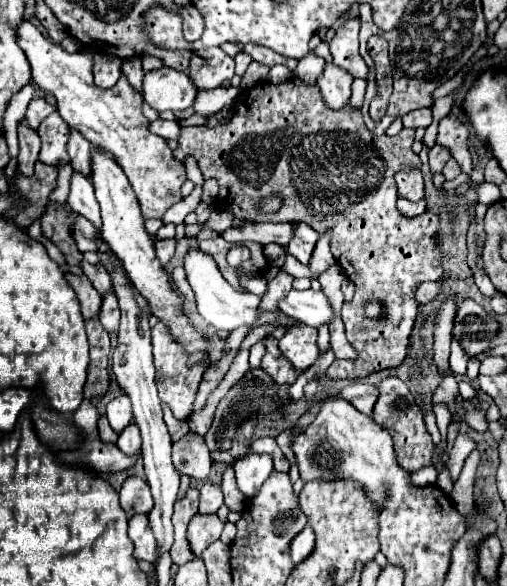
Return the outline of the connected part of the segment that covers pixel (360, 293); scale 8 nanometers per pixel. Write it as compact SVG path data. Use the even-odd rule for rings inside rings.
M291 77L291 79L287 79L285 83L279 83L277 85L277 101L271 97L267 97L267 93L271 93L271 83L259 83L259 85L255 85L255 87L251 87L251 89L245 89L245 91L241 91L241 95L237 97L237 101L235 101L235 105L233 105L233 111L235 111L235 115L233 115L233 119L229 121L229 123L225 123L225 125L219 125L219 127L213 127L213 129L209 129L209 127L183 127L181 129L181 135L179 135L179 147L173 151L175 153L175 159L177 161L185 161L185 157L187 155L191 155L191 157L195 157L195 161L197 161L197 165L199 165L199 169L201 169L201 173L203 173L203 177L205 179L215 179L217 183L219 183L219 195L217 195L217 205L227 205L229 209L225 209L225 211L229 211L231 215L233 215L233 225L243 225L243 223L263 223L263 221L303 221L303 223L307 223L307 225L311 225L315 231L319 231L319 233L325 233L327 229L331 229L333 231L333 235L331 235L331 253L333 253L333 257L337 259L337 263L343 267L343 271L347 273L347 277L355 283L355 297L349 301L349 303L343 303L343 309L341 309L341 319L343 319L343 323L345 323L345 331L347 331L347 339L349 339L349 343L357 349L357 353L359 353L359 357L355 359L355 361L333 361L333 365L327 369L327 377L329 379L363 379L363 377L369 377L369 375L373 375L373 373L379 373L379 371L383 371L383 369L391 369L391 367L397 367L403 359L405 359L405 349L407 349L407 337L409 337L409 333L411 333L411 329L413 329L413 323L415 323L415 317L417 317L417 301L415 301L415 289L419 287L419 283L423 283L423 281L439 281L441 279L441 273L443 273L443 269L441 269L441 251L437 253L437 235L439 235L439 215L435 213L435 215L431 215L431 217L415 217L415 219L407 219L407 217L403 217L403 215L399 215L399 211L397 211L397 207L395 207L395 201L397 201L397 189L395 189L395 179L393 179L393 175L395 175L395 169L407 169L407 167L421 167L421 159L419 159L419 155L415 155L413 151L411 151L411 143L415 141L415 129L403 129L399 135L395 135L395 137L387 137L387 135L373 135L367 127L365 127L365 123L363 123L363 115L361 115L361 111L359 109L355 109L355 107L351 107L349 103L347 105L343 105L343 109L327 109L327 103L323 101L323 97L321 97L321 93L319 93L319 87L317 85L309 85L309 83L305 83L305 81L301 81L301 79L297 79L297 77ZM275 191L279 191L281 195L283 195L283 207L281 207L281 211L279 213L275 213L275 215L259 215L259 211L257 211L257 203L263 199L263 197L267 197L267 195L271 195L271 193L275 193ZM369 299L379 299L379 301L383 301L383 307L385 307L385 317L381 319L381 321L369 321L369 319L365 319L363 317L363 303L365 301L369 301Z

